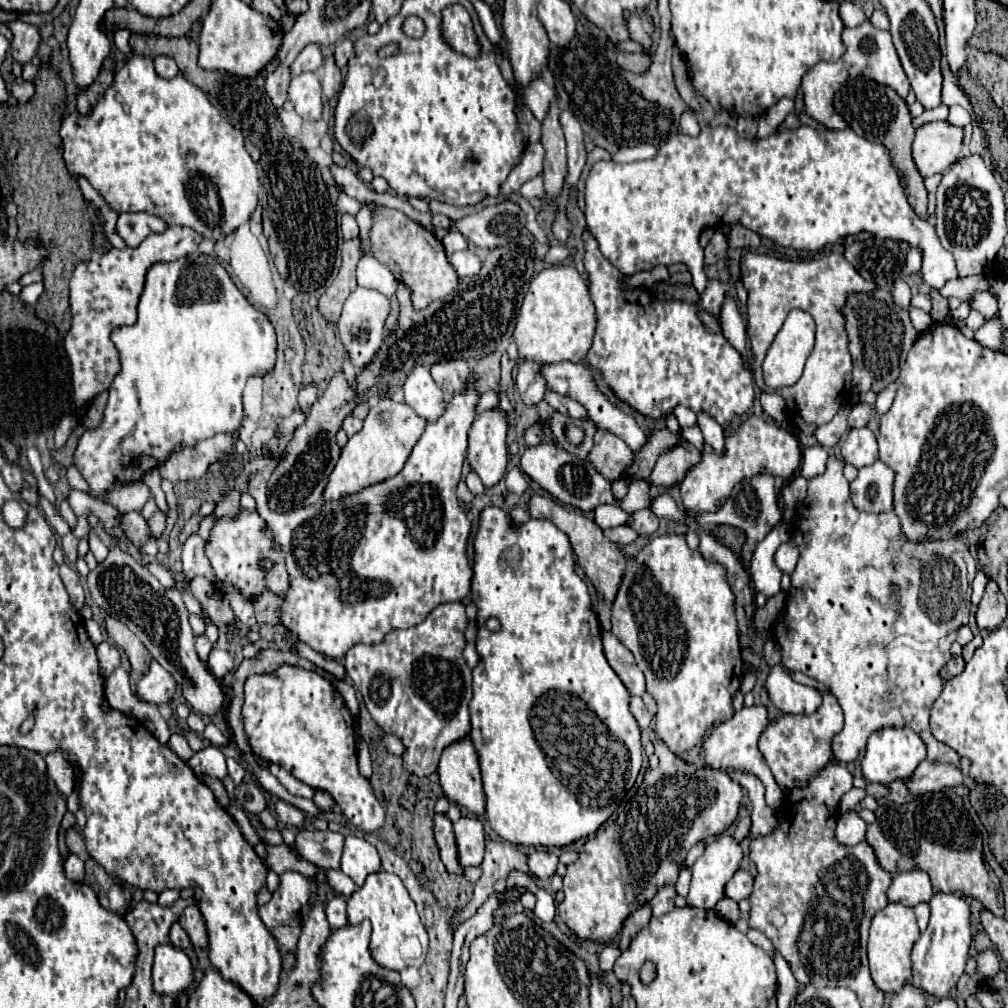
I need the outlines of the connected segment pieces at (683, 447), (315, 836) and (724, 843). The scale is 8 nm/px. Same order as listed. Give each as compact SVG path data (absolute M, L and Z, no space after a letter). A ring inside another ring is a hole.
M680 442L658 456L656 466L650 474L650 482L664 488L678 484L688 472L688 468L692 468L698 462L700 462L698 448L692 446L690 442Z
M304 828L296 834L296 850L304 860L324 870L338 870L344 848L344 836L338 832L322 832Z
M720 834L716 840L708 842L704 848L704 854L694 862L692 866L692 882L688 892L688 906L694 908L714 908L720 898L724 898L724 884L736 874L742 862L742 846L740 842L730 834Z

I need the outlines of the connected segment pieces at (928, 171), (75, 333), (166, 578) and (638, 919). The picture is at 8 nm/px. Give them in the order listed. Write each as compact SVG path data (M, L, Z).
M928 122L916 128L916 138L912 144L912 158L920 168L920 174L932 176L936 172L946 172L962 154L964 148L964 128L942 122Z
M168 226L164 232L158 234L150 234L140 246L136 248L124 248L124 250L116 250L112 248L110 252L106 252L104 256L100 256L98 260L90 260L90 262L80 262L70 278L70 308L72 308L72 328L64 338L64 348L70 360L70 368L72 368L72 384L74 384L74 400L78 408L88 406L96 394L104 392L110 388L112 380L120 374L120 352L116 350L116 346L110 340L110 334L114 328L118 326L132 326L136 322L136 306L138 306L138 298L142 294L144 288L144 276L148 272L148 268L154 262L170 262L176 258L182 258L190 252L196 252L200 242L204 240L202 234L198 234L192 228L186 226Z
M146 564L145 567L149 569L155 577L157 577L158 581L162 586L164 586L164 588L174 587L176 579L170 569L165 568L161 564Z
M642 904L638 910L634 910L626 920L624 920L624 926L622 926L622 932L620 932L620 950L628 948L632 936L636 936L636 932L640 928L644 928L644 924L648 924L648 920L652 918L652 910L650 910L650 904Z

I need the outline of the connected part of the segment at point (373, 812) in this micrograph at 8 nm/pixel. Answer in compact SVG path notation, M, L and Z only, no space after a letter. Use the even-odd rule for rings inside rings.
M284 664L272 674L250 676L244 694L244 728L254 754L280 764L300 782L330 792L356 828L376 832L384 824L384 808L374 798L370 782L358 774L354 717L330 680Z

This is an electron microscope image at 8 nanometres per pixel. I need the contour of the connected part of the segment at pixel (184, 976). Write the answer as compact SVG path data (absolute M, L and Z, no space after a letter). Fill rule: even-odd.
M160 944L154 954L152 978L154 978L154 990L158 994L178 996L192 982L190 958L182 950L170 944Z

